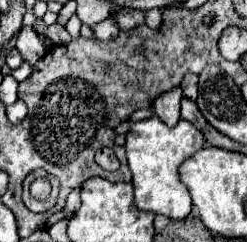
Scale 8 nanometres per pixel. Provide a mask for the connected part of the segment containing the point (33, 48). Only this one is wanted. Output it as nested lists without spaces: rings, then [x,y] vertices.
[[[23,27],[21,29],[21,33],[17,37],[17,49],[19,49],[23,61],[31,63],[31,65],[35,65],[45,55],[45,51],[47,51],[43,41],[37,37],[33,27]]]

